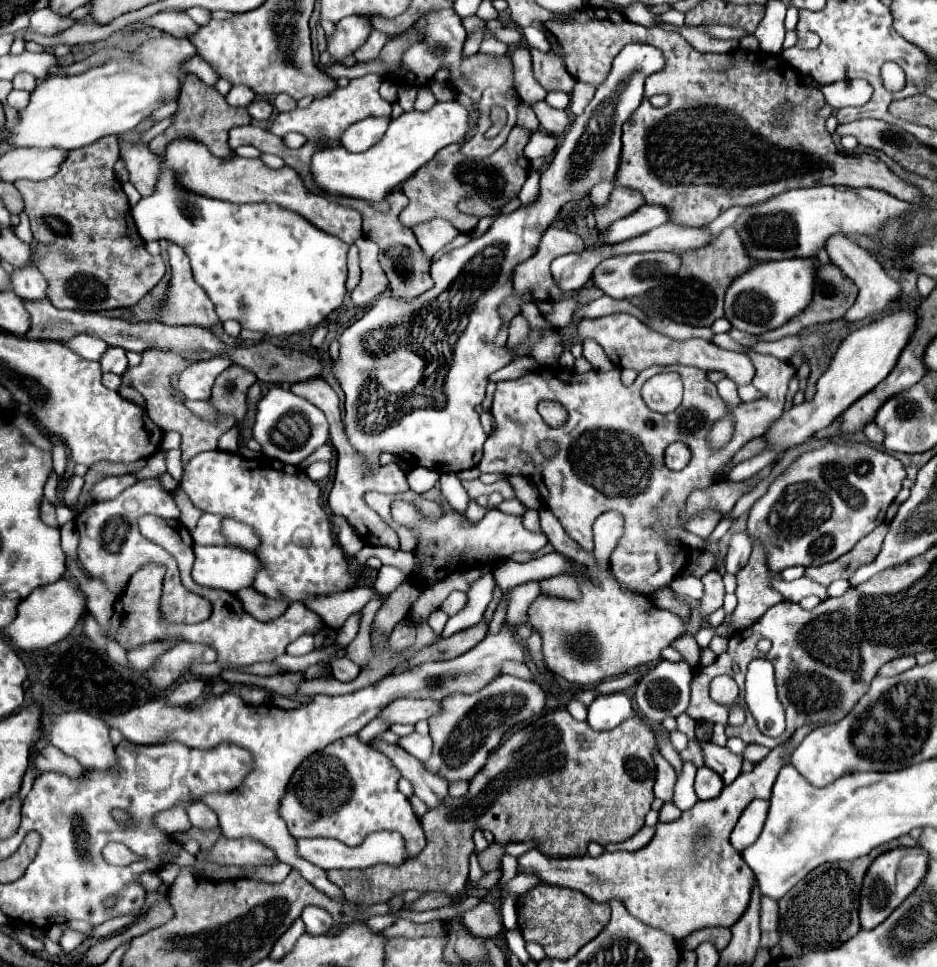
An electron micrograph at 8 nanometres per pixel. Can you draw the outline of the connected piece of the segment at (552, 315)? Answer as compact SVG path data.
M573 298L559 300L559 302L541 302L541 314L553 324L556 329L570 326L572 317L577 309L577 302Z

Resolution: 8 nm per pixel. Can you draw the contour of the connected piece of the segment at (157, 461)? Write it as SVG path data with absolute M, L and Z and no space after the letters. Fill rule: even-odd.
M159 450L157 454L153 454L149 460L147 460L147 466L141 468L139 472L135 472L137 478L151 478L151 476L163 476L167 470L165 470L165 460L163 460L163 450Z

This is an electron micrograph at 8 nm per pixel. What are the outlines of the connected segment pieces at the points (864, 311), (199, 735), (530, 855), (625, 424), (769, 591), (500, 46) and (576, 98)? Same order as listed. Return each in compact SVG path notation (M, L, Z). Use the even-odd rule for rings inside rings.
M835 234L833 238L829 238L829 240L827 240L827 254L829 254L831 262L833 262L835 266L839 266L841 272L843 272L845 276L849 276L849 278L857 284L857 288L859 288L859 296L857 296L855 304L853 304L853 306L849 308L849 312L845 314L847 320L859 322L859 320L869 318L869 316L873 316L873 314L881 314L881 312L885 312L891 304L895 304L895 302L899 300L899 296L901 296L901 286L899 286L899 282L893 280L893 278L885 272L885 268L881 266L881 262L877 260L875 254L871 254L871 252L865 250L865 248L861 248L861 246L859 246L855 240L851 240L849 236L845 236L845 234Z
M527 582L521 586L515 586L511 590L511 602L507 606L505 620L501 624L501 630L497 634L487 634L483 642L479 642L475 648L465 652L459 658L447 660L447 662L427 662L421 666L413 666L413 670L401 670L395 674L385 676L383 680L357 690L353 694L343 696L323 696L317 694L311 702L295 708L295 710L283 710L273 704L261 704L251 706L245 704L235 694L223 694L213 696L205 700L197 708L175 708L169 706L167 698L155 698L148 700L141 706L133 706L133 710L127 710L125 714L105 714L101 716L103 722L107 722L109 728L117 728L125 740L133 744L153 744L153 742L167 742L177 740L191 748L213 748L215 744L227 740L237 746L247 748L255 758L255 770L243 780L243 784L227 794L207 794L203 802L213 808L213 812L219 816L221 834L225 838L253 838L269 846L279 862L289 864L291 868L297 868L301 876L311 882L317 890L327 894L329 898L337 902L345 902L343 890L337 888L327 878L327 872L309 864L307 860L301 860L295 852L295 838L289 834L285 822L277 814L277 804L281 796L285 794L285 786L293 774L293 770L313 752L323 750L327 744L341 740L345 736L357 734L367 722L371 722L381 708L385 708L391 700L397 698L429 698L429 700L443 700L449 694L475 694L481 688L485 688L491 680L501 676L501 664L507 660L525 662L525 648L519 642L519 638L513 634L513 626L521 622L521 626L527 624L527 608L531 602L539 596L539 582Z
M775 748L769 752L769 756L759 762L749 774L739 774L737 780L729 786L723 788L723 792L705 802L697 802L691 810L683 812L681 818L669 824L657 824L655 836L647 846L635 852L603 852L599 858L593 858L589 854L585 856L573 856L573 858L549 858L543 856L539 850L529 850L517 858L517 870L525 874L537 874L541 882L547 884L557 884L557 886L567 886L567 888L577 888L585 896L593 898L593 902L607 902L611 898L619 898L623 906L639 918L641 922L661 928L669 932L675 940L683 940L695 930L707 928L707 926L733 926L737 918L745 912L749 904L749 892L753 886L753 872L749 866L745 866L745 860L741 854L729 844L729 834L735 828L741 812L747 808L747 804L755 798L761 796L767 800L771 796L773 782L779 774L779 768L783 766L781 760L781 748Z
M751 354L751 360L757 366L757 374L753 378L753 386L763 394L761 398L753 400L753 402L739 402L737 406L729 406L723 398L719 398L717 388L713 382L709 382L709 378L705 376L705 372L701 368L693 368L693 366L651 366L643 372L639 372L637 380L631 386L623 386L621 378L619 378L619 370L613 368L609 372L599 372L599 370L589 370L585 374L577 374L569 368L555 368L555 370L539 370L539 372L531 372L525 374L521 378L515 380L505 380L505 382L497 382L495 388L495 396L493 396L493 408L491 414L495 418L497 430L487 438L485 442L485 454L483 460L479 462L479 470L481 472L503 472L503 474L521 474L525 478L529 478L541 498L545 500L545 504L553 510L553 514L557 516L557 520L561 522L563 530L567 532L567 536L571 536L579 546L583 546L585 550L593 550L593 538L591 538L591 526L595 522L595 518L607 510L619 510L625 516L625 534L619 542L619 546L613 550L611 556L611 570L617 576L617 580L629 584L633 590L639 592L655 592L661 586L667 586L687 564L677 564L679 558L679 540L669 542L665 538L657 538L655 532L661 532L667 526L681 526L677 512L683 508L687 496L697 490L697 488L707 488L713 484L713 474L725 466L731 456L745 446L749 440L765 434L765 430L769 428L769 424L781 416L783 408L785 408L785 398L787 398L787 386L789 386L789 378L795 374L793 366L777 360L773 356L765 356L765 354ZM659 372L677 372L681 374L685 392L683 392L683 402L681 406L671 412L671 414L659 414L647 408L647 404L641 398L641 386L645 384L647 378L659 374ZM537 400L555 400L559 402L569 418L563 426L559 428L549 428L545 424L545 420L541 418L541 414L537 412ZM727 414L733 416L733 436L729 440L729 444L725 444L723 448L711 448L707 444L707 434L711 432L713 424L721 418L725 418ZM543 440L551 440L557 446L557 454L553 454L553 458L545 458L545 454L541 454L541 442ZM671 442L685 442L691 450L691 462L675 472L669 470L663 462L663 452ZM561 474L563 482L561 482L561 490L557 490L557 480L555 476Z
M761 544L753 546L751 558L745 564L745 568L741 568L741 572L737 572L737 598L739 604L731 614L731 632L735 630L743 630L749 628L753 622L757 622L771 606L775 606L777 602L781 602L781 594L777 594L771 586L769 580L775 574L769 572L767 564L765 564L765 550Z
M485 38L483 40L483 44L481 44L481 50L479 52L483 52L483 54L491 54L491 56L503 56L503 54L507 54L507 44L503 44L503 42L499 42L499 40L495 40L495 38Z
M577 82L575 84L575 92L571 94L571 104L569 104L575 116L579 116L583 112L583 108L591 102L595 90L597 88L593 84L587 84L587 82Z

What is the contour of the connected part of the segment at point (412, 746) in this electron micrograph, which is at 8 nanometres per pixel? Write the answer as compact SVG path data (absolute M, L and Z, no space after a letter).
M413 732L409 736L399 738L397 744L403 750L407 750L411 756L415 756L417 760L421 760L421 762L425 762L429 758L429 754L431 754L431 738L429 736L423 736L419 732Z

